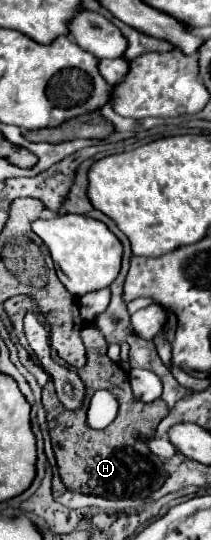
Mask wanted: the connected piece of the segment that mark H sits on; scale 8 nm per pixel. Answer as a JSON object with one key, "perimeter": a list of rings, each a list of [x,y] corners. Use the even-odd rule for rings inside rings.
{"perimeter":[[[93,325],[85,327],[81,331],[81,339],[87,349],[87,365],[83,369],[75,369],[65,363],[65,367],[75,371],[85,383],[87,397],[83,405],[77,411],[69,411],[57,399],[53,381],[47,381],[43,387],[43,407],[47,413],[47,425],[53,443],[53,453],[57,457],[59,475],[67,485],[67,489],[77,493],[103,495],[107,499],[127,499],[127,497],[145,499],[149,493],[157,491],[167,477],[163,463],[159,459],[153,459],[151,451],[147,449],[147,439],[155,433],[157,423],[169,413],[169,407],[165,405],[163,399],[155,399],[153,403],[143,403],[133,397],[125,369],[107,357],[107,341],[97,327]],[[91,389],[109,389],[119,401],[119,413],[115,421],[101,431],[89,429],[85,423]]]}

